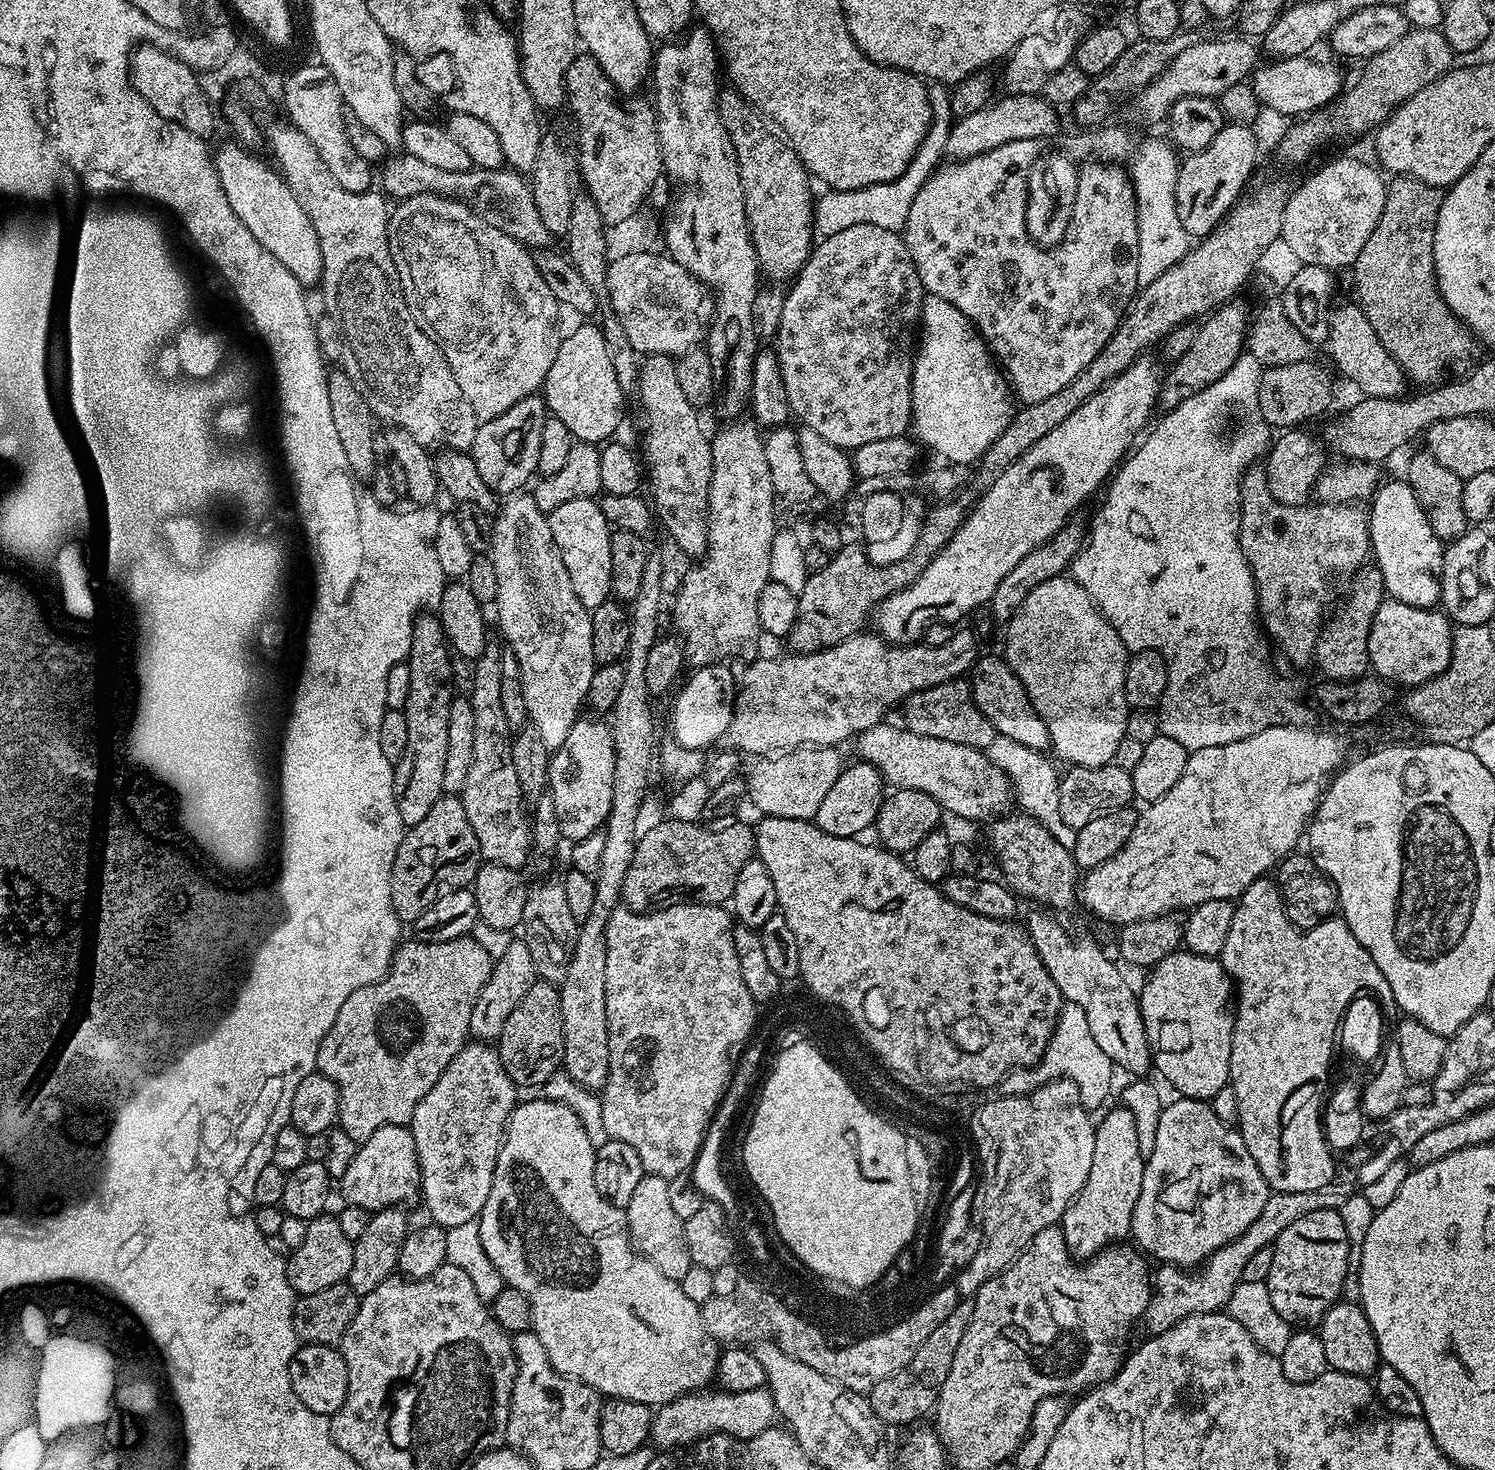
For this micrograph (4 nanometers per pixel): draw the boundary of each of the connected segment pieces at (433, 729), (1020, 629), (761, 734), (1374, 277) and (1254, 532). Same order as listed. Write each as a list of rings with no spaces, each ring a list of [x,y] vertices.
[[[421,614],[416,617],[410,638],[410,650],[406,663],[410,672],[410,688],[403,708],[407,723],[406,750],[400,761],[394,765],[394,798],[398,802],[398,814],[402,814],[402,822],[411,826],[422,822],[430,806],[438,802],[438,798],[445,795],[442,777],[446,766],[446,730],[450,726],[450,706],[454,699],[452,693],[452,660],[453,653],[448,646],[448,639],[444,637],[444,628],[440,624],[440,617],[436,614]]]
[[[1067,575],[1055,576],[1038,586],[1034,586],[1034,590],[1030,590],[1026,594],[1026,602],[1022,602],[1020,609],[1012,615],[1011,620],[1007,621],[1006,628],[1008,628],[1008,641],[1004,644],[1004,652],[1002,651],[1003,659],[1007,660],[1014,670],[1014,674],[1018,674],[1034,710],[1040,715],[1042,722],[1046,722],[1051,751],[1056,751],[1057,757],[1055,756],[1055,759],[1057,761],[1065,760],[1065,765],[1077,768],[1111,764],[1114,754],[1118,750],[1118,742],[1122,742],[1122,738],[1125,736],[1127,716],[1130,711],[1124,693],[1126,666],[1130,653],[1125,648],[1122,638],[1118,638],[1118,630],[1114,630],[1114,626],[1110,626],[1110,622],[1101,614],[1100,608],[1092,601],[1090,594],[1086,594],[1086,590],[1082,590],[1082,586],[1078,586],[1078,582]]]
[[[957,627],[942,646],[923,642],[914,644],[889,644],[879,634],[848,636],[842,642],[820,652],[787,654],[781,660],[764,660],[748,685],[739,689],[735,699],[735,712],[726,736],[731,747],[741,753],[753,752],[753,757],[764,758],[769,754],[783,754],[793,748],[805,746],[840,746],[843,740],[865,732],[870,726],[885,719],[884,711],[901,703],[915,692],[938,686],[942,682],[959,680],[971,673],[978,659],[976,636],[968,628]]]
[[[1396,174],[1391,179],[1387,181],[1386,206],[1382,206],[1382,218],[1378,218],[1374,234],[1366,238],[1366,246],[1362,246],[1362,254],[1358,254],[1352,263],[1350,275],[1356,283],[1355,303],[1360,305],[1366,318],[1370,318],[1370,326],[1374,326],[1374,334],[1378,334],[1382,346],[1386,346],[1405,377],[1412,381],[1420,380],[1423,376],[1440,376],[1451,364],[1456,368],[1463,364],[1471,365],[1471,352],[1478,348],[1478,344],[1472,333],[1450,310],[1450,306],[1446,306],[1436,285],[1432,243],[1442,199],[1441,189],[1407,174]]]
[[[1249,466],[1240,477],[1240,545],[1256,579],[1258,620],[1267,639],[1274,648],[1276,643],[1290,663],[1300,668],[1311,665],[1332,587],[1336,580],[1351,577],[1365,567],[1364,559],[1369,559],[1365,509],[1355,503],[1280,504],[1270,494],[1263,467]]]

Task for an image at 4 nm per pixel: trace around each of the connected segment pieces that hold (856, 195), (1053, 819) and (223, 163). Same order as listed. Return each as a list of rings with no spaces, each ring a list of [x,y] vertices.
[[[929,138],[924,141],[916,156],[910,162],[907,170],[898,178],[890,182],[882,182],[874,186],[866,186],[858,190],[828,190],[825,196],[815,201],[812,210],[812,226],[817,237],[823,238],[830,234],[839,234],[849,226],[882,226],[882,230],[894,230],[903,233],[906,226],[906,218],[910,214],[910,205],[914,203],[914,197],[918,190],[936,171],[942,160],[944,151],[943,139]]]
[[[996,735],[986,749],[986,755],[1012,783],[1012,791],[1019,807],[1042,826],[1046,826],[1046,830],[1050,830],[1050,834],[1054,834],[1054,838],[1062,846],[1071,849],[1076,841],[1076,829],[1066,826],[1066,822],[1062,822],[1062,813],[1058,811],[1058,786],[1061,773],[1056,772],[1057,765],[1051,759],[1048,761],[1044,752],[1030,750],[1028,746],[1022,746],[1022,742],[1014,742],[1014,738],[1005,736]]]
[[[235,143],[224,144],[214,152],[216,173],[222,182],[222,190],[226,190],[230,210],[242,218],[242,226],[246,226],[246,230],[250,230],[260,245],[270,250],[270,254],[274,254],[274,258],[278,258],[278,262],[282,262],[282,266],[286,266],[286,270],[290,270],[300,284],[319,285],[322,278],[322,246],[318,246],[314,222],[310,222],[306,210],[302,210],[302,202],[294,198],[279,171],[267,159],[259,160],[254,153],[247,152],[243,143]]]

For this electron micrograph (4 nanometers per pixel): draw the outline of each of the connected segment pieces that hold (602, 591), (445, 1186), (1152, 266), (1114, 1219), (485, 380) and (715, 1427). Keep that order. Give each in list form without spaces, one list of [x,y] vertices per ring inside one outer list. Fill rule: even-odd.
[[[576,498],[564,502],[557,509],[547,513],[550,534],[554,534],[554,542],[558,546],[558,554],[562,554],[562,562],[566,562],[566,574],[570,574],[570,586],[574,586],[574,595],[582,606],[588,609],[602,606],[612,596],[612,575],[610,574],[610,542],[613,529],[606,522],[606,514],[602,514],[599,503],[595,499]]]
[[[468,1042],[465,1043],[460,1053],[452,1059],[450,1066],[446,1066],[446,1070],[442,1070],[442,1078],[438,1078],[438,1082],[434,1086],[430,1086],[430,1090],[426,1090],[422,1102],[418,1102],[418,1106],[412,1115],[410,1127],[418,1154],[418,1166],[420,1167],[420,1196],[422,1201],[424,1200],[424,1208],[428,1211],[427,1219],[431,1223],[449,1229],[465,1225],[466,1222],[479,1217],[482,1206],[486,1206],[486,1198],[490,1198],[490,1182],[494,1182],[494,1166],[498,1162],[498,1150],[504,1141],[504,1127],[508,1125],[510,1114],[516,1109],[518,1103],[516,1092],[518,1093],[518,1086],[510,1078],[510,1074],[506,1074],[499,1051],[488,1042]]]
[[[1167,139],[1164,140],[1148,140],[1141,148],[1139,145],[1134,156],[1136,161],[1133,162],[1132,168],[1130,167],[1137,206],[1137,282],[1140,286],[1154,282],[1158,274],[1178,263],[1190,247],[1190,237],[1186,230],[1182,230],[1182,222],[1178,218],[1178,206],[1174,202],[1178,152]]]
[[[1123,1106],[1111,1108],[1096,1124],[1094,1162],[1090,1162],[1086,1186],[1082,1186],[1074,1202],[1070,1202],[1058,1225],[1064,1231],[1069,1254],[1077,1262],[1089,1260],[1104,1248],[1121,1243],[1131,1233],[1134,1206],[1138,1206],[1138,1194],[1142,1194],[1146,1154],[1138,1146],[1138,1126],[1134,1126],[1134,1114]]]
[[[438,194],[412,196],[409,200],[399,201],[391,209],[388,217],[388,245],[392,261],[398,270],[398,278],[402,282],[404,297],[410,306],[410,314],[414,314],[418,326],[442,350],[454,378],[458,378],[458,387],[462,390],[462,394],[466,394],[466,402],[470,402],[470,406],[474,406],[477,421],[483,422],[490,418],[498,418],[498,414],[506,414],[506,410],[510,410],[510,406],[514,406],[514,402],[522,402],[522,398],[537,395],[543,389],[544,379],[546,374],[550,374],[550,366],[554,366],[554,358],[558,354],[558,346],[562,339],[562,331],[560,332],[562,305],[554,298],[554,294],[550,294],[550,286],[546,286],[546,278],[542,278],[542,274],[538,270],[535,255],[525,245],[521,244],[519,240],[515,240],[510,234],[487,224],[474,209],[469,208],[462,201]],[[470,322],[478,324],[476,328],[482,330],[480,338],[468,336],[468,334],[464,336],[464,332],[466,332],[464,326]]]
[[[767,1387],[741,1392],[712,1391],[701,1390],[659,1405],[652,1418],[651,1443],[660,1450],[675,1450],[719,1432],[745,1440],[762,1434],[762,1430],[777,1423],[776,1403]]]

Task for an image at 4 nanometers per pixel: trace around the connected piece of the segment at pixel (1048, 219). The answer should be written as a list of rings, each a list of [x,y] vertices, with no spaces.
[[[1059,150],[1044,152],[1032,165],[1027,165],[1028,201],[1025,222],[1028,236],[1039,248],[1061,243],[1070,224],[1075,195],[1078,194],[1080,168],[1077,161]]]

